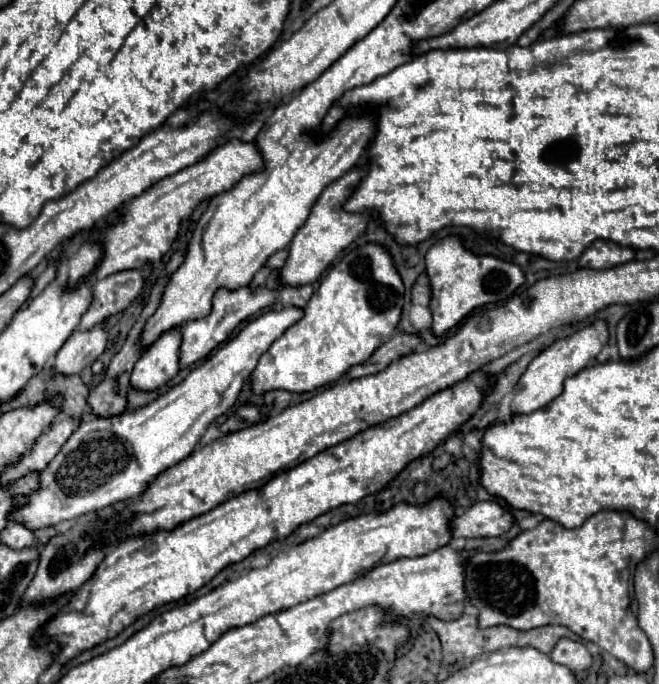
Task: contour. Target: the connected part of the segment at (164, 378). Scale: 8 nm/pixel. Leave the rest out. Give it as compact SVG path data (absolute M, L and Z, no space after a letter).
M165 332L147 352L137 360L131 372L131 388L151 392L165 386L179 372L179 344L181 334Z

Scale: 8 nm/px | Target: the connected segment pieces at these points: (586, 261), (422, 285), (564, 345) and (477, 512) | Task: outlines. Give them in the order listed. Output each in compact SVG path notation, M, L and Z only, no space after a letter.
M595 240L579 258L581 268L613 268L635 258L635 250L609 240Z
M421 274L411 290L411 302L413 304L421 304L421 306L429 306L431 300L431 290L429 290L429 280L427 274Z
M597 320L595 324L575 332L569 338L561 338L557 342L553 342L547 350L543 350L525 370L525 374L519 378L517 382L517 394L511 402L511 412L513 414L529 414L535 412L543 406L547 406L555 396L559 396L559 392L563 392L563 382L569 376L575 376L577 372L581 372L591 360L597 358L597 354L601 352L601 348L607 344L609 332L607 332L607 324L605 320Z
M487 500L473 504L465 514L451 522L453 538L491 538L509 532L515 518L499 502Z

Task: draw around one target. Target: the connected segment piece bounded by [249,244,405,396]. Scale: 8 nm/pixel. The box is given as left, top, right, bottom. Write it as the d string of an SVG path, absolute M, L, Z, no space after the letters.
M365 244L361 248L351 250L343 256L343 260L333 266L319 284L319 290L305 306L305 316L291 326L281 338L277 338L271 348L259 358L257 368L251 372L251 392L263 396L269 390L287 390L287 392L311 392L325 384L337 382L351 366L365 362L379 342L393 334L403 306L403 282L397 270L391 264L391 256L377 244Z

